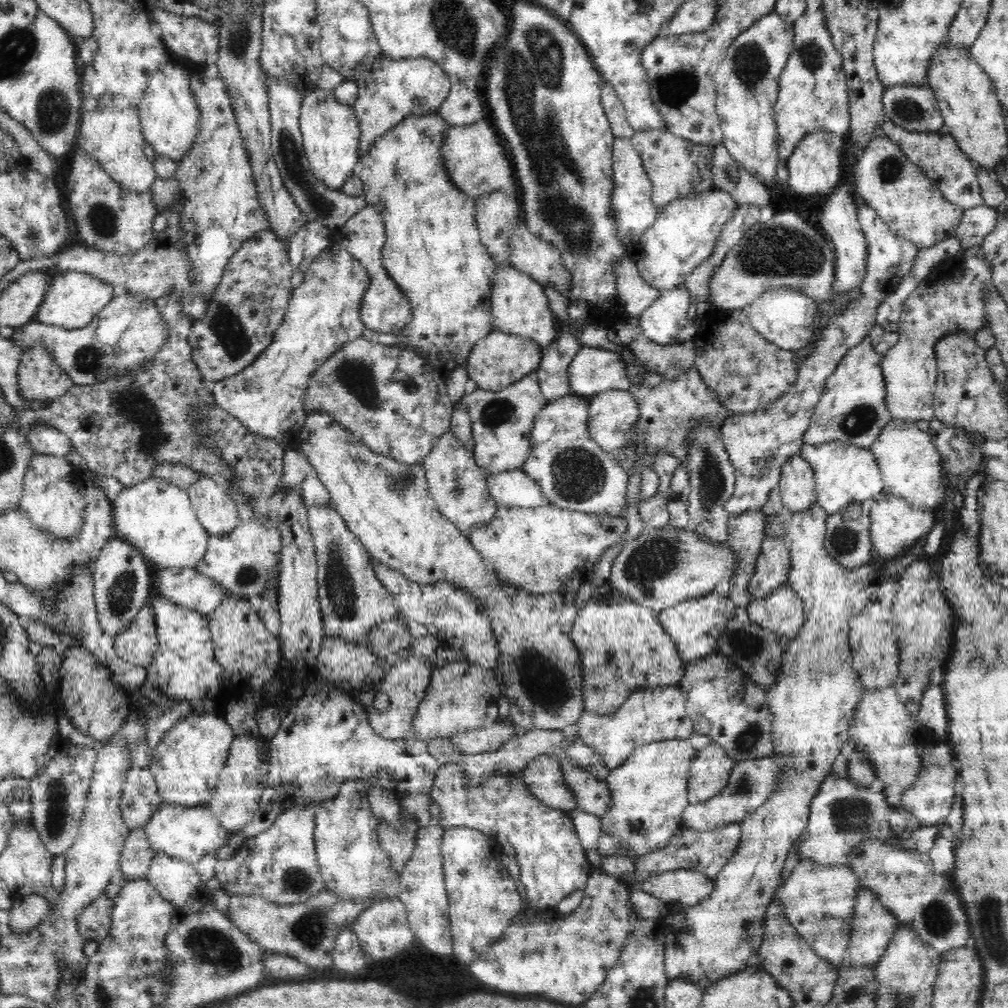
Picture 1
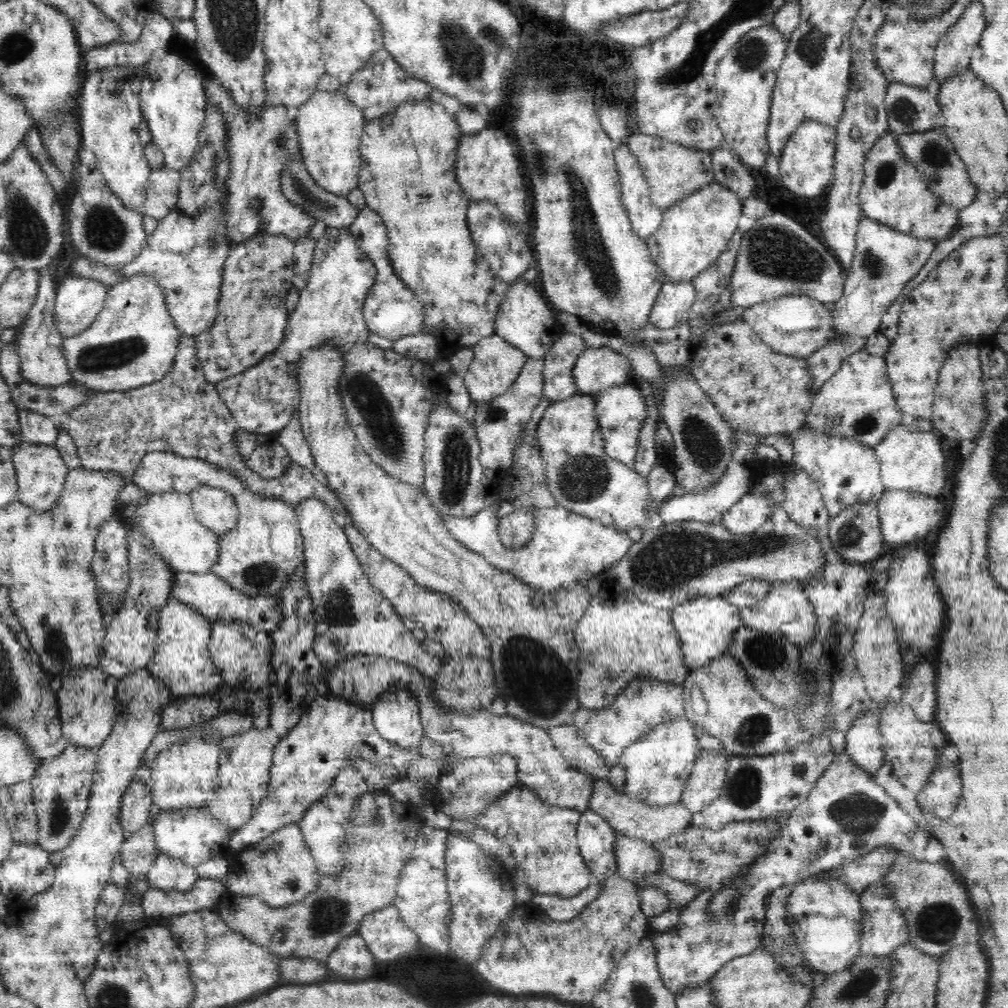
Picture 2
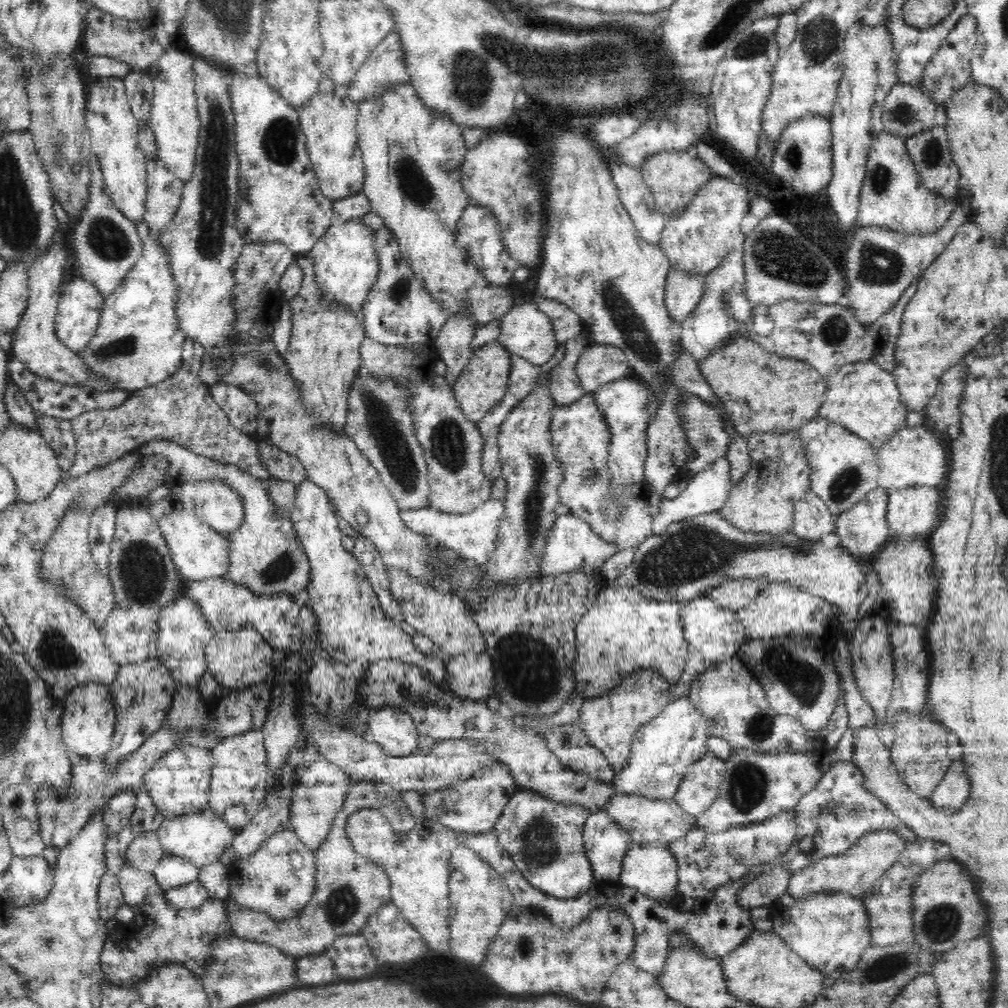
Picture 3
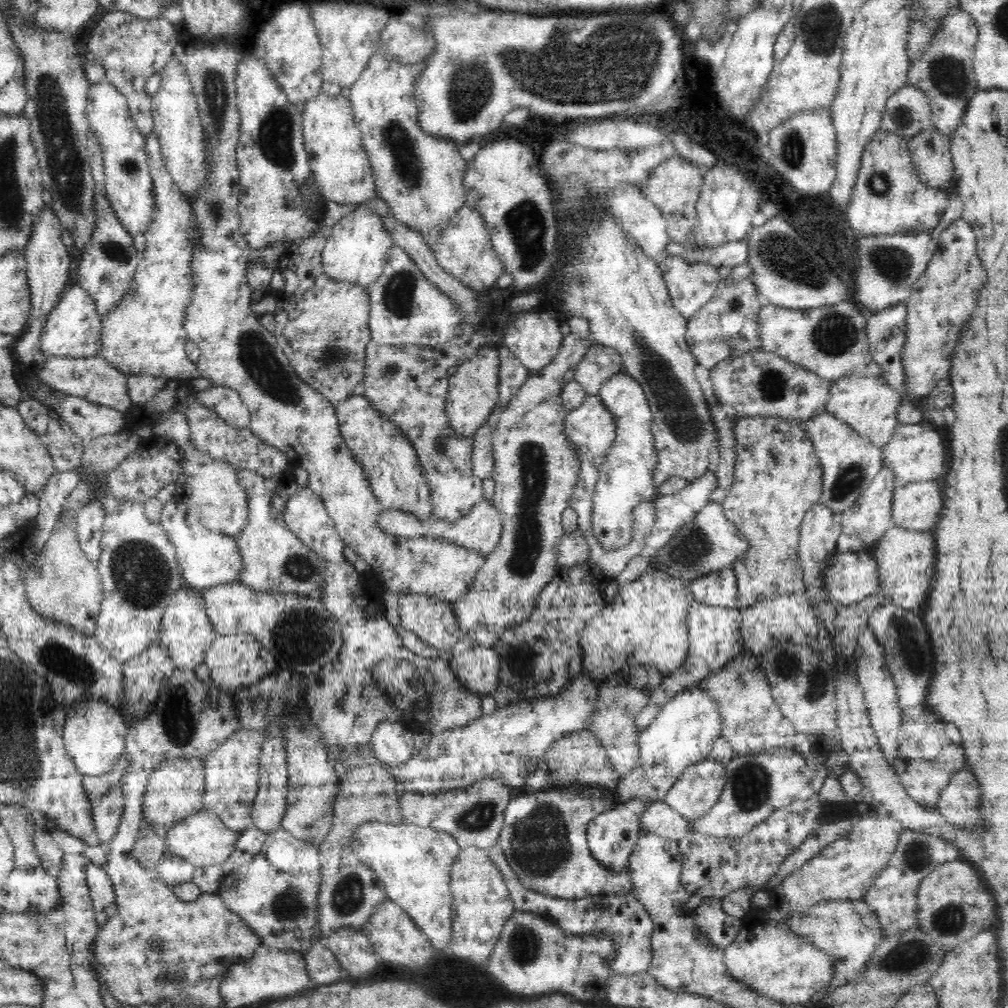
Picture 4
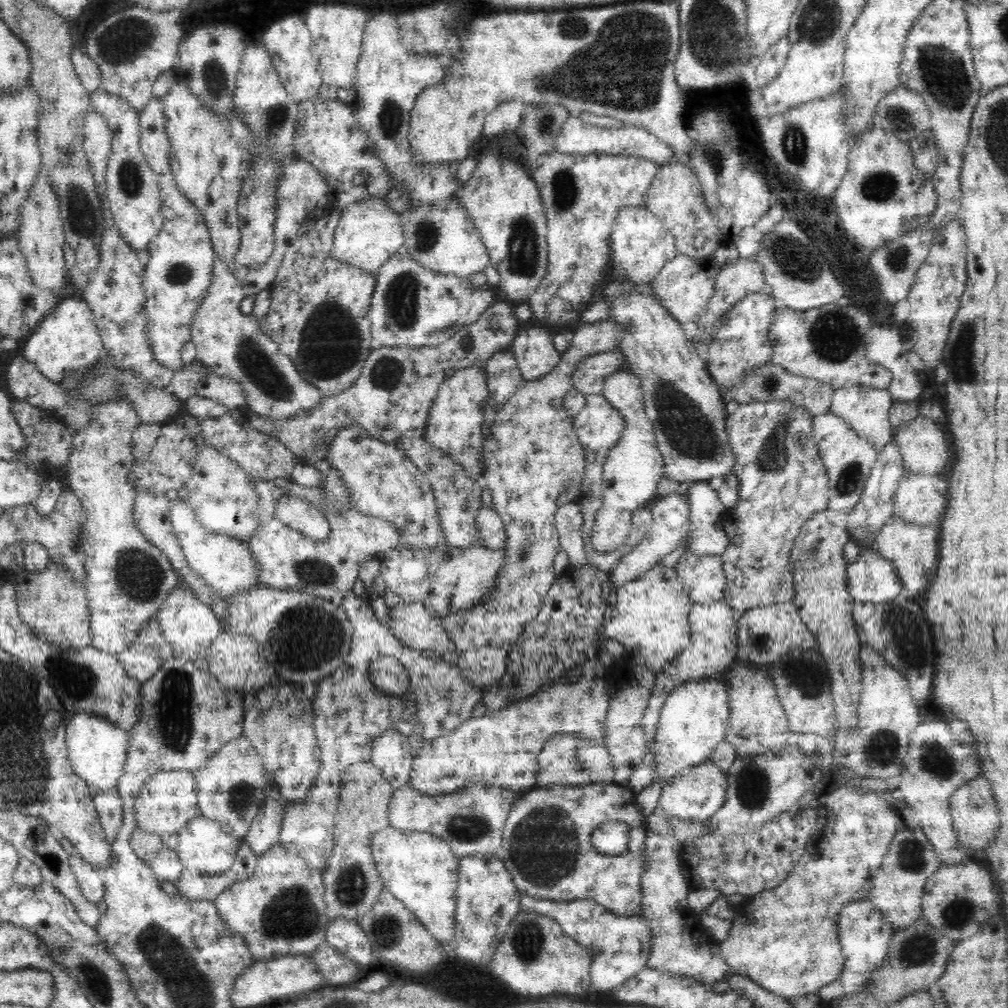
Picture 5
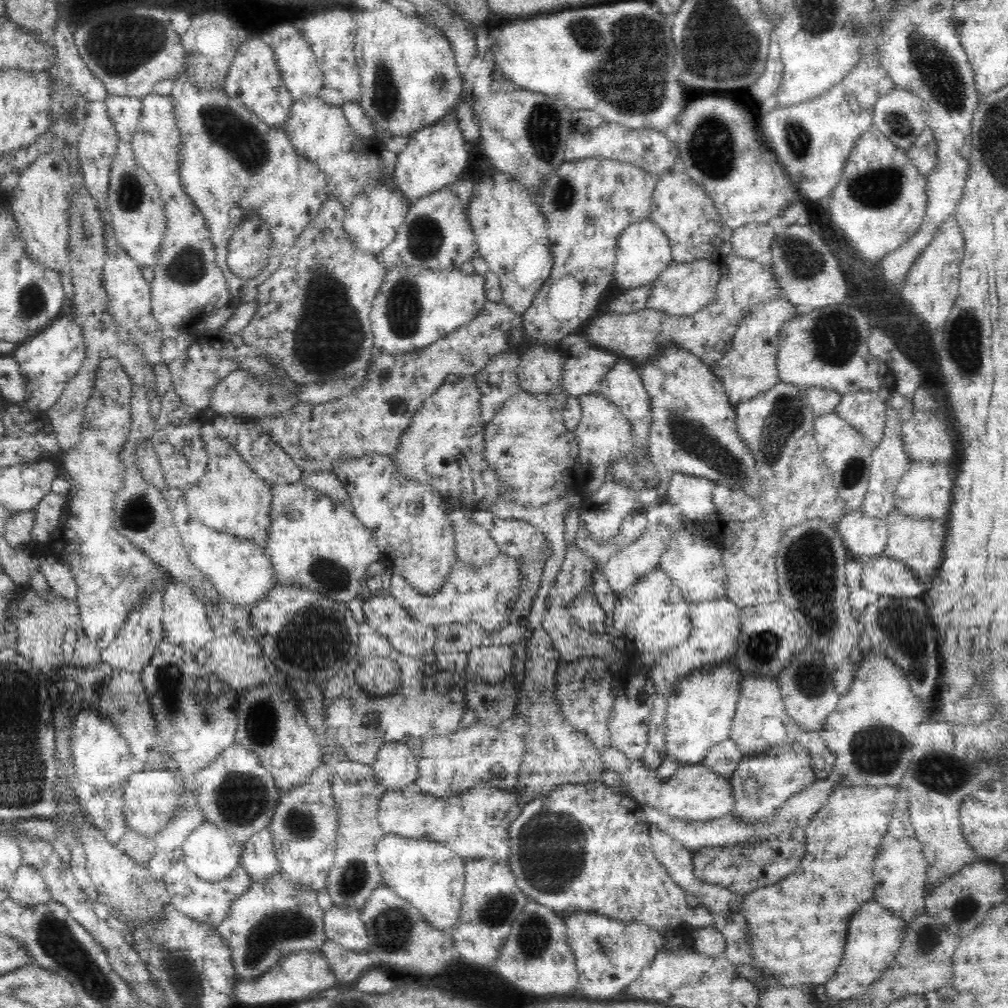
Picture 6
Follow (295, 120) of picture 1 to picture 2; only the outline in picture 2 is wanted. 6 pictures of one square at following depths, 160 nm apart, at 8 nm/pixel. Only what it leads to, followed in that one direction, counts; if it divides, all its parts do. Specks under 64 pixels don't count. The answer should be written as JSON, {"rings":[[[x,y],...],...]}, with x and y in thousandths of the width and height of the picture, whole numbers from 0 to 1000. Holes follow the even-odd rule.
{"rings":[[[290,160],[287,163],[279,177],[279,188],[286,198],[305,208],[315,219],[312,228],[310,228],[310,232],[313,235],[319,234],[320,225],[337,225],[351,222],[358,209],[355,205],[347,202],[343,195],[330,193],[313,184],[313,180],[308,176],[301,160]]]}

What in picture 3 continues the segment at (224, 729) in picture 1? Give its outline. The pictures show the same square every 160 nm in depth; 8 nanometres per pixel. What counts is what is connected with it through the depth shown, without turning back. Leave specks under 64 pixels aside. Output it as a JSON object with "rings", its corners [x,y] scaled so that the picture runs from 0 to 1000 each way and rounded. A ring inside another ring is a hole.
{"rings":[[[196,741],[173,742],[145,766],[142,780],[159,808],[171,812],[206,802],[211,760],[208,746],[208,743]]]}

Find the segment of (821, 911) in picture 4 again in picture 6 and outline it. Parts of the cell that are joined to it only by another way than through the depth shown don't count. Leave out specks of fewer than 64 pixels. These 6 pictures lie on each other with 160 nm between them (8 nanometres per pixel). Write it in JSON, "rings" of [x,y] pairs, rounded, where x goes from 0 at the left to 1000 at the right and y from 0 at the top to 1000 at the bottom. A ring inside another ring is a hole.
{"rings":[[[868,892],[855,897],[855,901],[851,901],[851,905],[847,905],[843,913],[837,952],[829,968],[825,968],[819,976],[819,984],[823,986],[823,990],[849,994],[859,982],[862,982],[862,978],[867,976],[867,972],[872,971],[875,964],[887,955],[899,929],[899,923],[899,915],[881,901],[875,900]]]}

